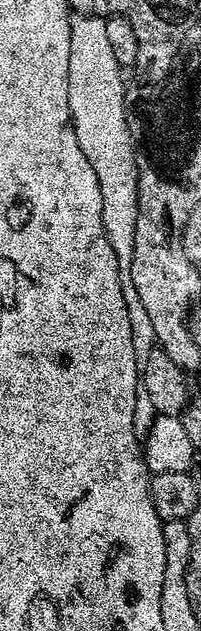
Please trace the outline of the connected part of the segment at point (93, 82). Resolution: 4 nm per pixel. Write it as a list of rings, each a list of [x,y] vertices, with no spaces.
[[[77,17],[71,22],[71,57],[69,58],[69,108],[73,118],[75,137],[79,141],[79,149],[87,161],[91,161],[91,169],[95,169],[95,177],[99,177],[99,193],[103,195],[103,229],[107,233],[107,241],[111,241],[111,249],[115,249],[115,261],[119,261],[121,270],[121,288],[127,301],[127,317],[131,321],[131,345],[135,349],[135,369],[143,373],[147,369],[147,361],[157,347],[155,329],[151,326],[151,317],[147,317],[147,309],[135,291],[131,281],[131,263],[135,253],[135,217],[137,216],[137,162],[136,149],[133,147],[132,134],[128,129],[125,116],[126,81],[121,80],[123,68],[116,63],[107,41],[107,25],[104,18]]]

